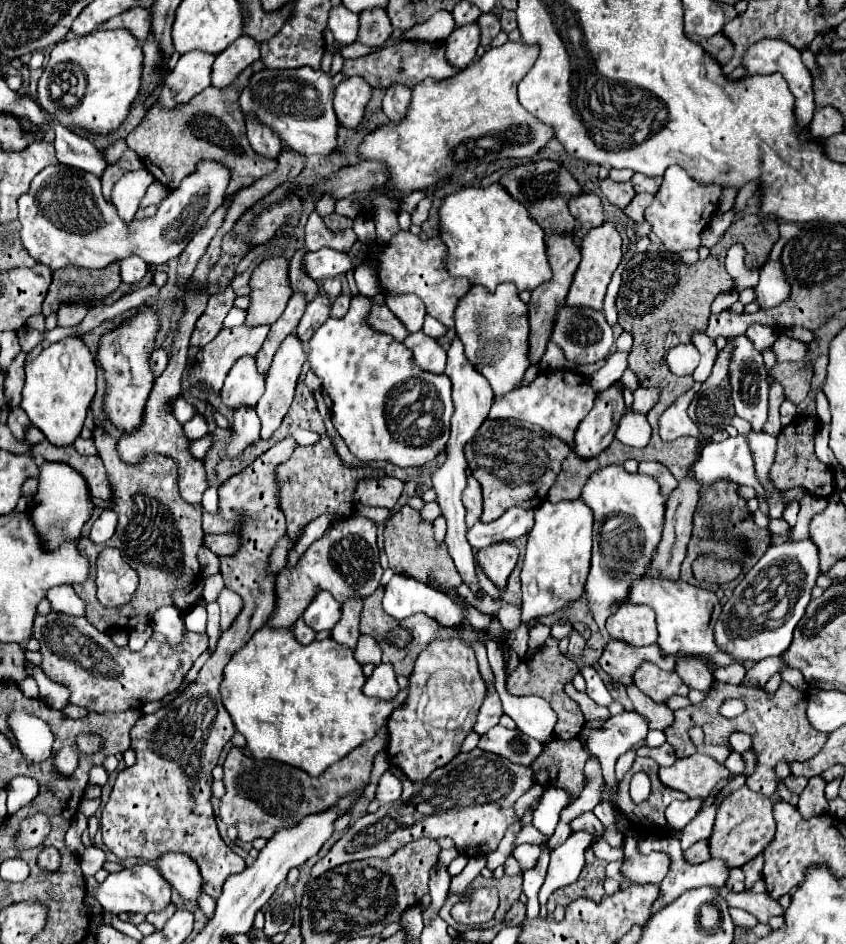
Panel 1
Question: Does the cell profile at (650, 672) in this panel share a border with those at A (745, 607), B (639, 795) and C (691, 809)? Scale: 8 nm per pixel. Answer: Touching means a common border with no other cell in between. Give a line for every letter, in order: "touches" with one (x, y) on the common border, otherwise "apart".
A: apart
B: apart
C: apart

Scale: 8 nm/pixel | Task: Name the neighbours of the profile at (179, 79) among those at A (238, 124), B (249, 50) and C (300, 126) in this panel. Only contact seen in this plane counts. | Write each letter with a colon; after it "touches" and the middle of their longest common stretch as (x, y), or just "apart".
A: touches (183, 102)
B: touches (211, 69)
C: apart

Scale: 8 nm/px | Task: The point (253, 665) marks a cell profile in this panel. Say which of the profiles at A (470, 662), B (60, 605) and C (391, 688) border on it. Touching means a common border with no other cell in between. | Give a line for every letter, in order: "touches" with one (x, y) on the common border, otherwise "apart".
A: touches (398, 706)
B: apart
C: touches (375, 696)

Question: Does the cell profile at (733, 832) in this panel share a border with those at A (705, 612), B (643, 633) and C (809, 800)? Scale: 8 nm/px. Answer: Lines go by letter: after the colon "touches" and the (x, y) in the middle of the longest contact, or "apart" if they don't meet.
A: apart
B: apart
C: apart

